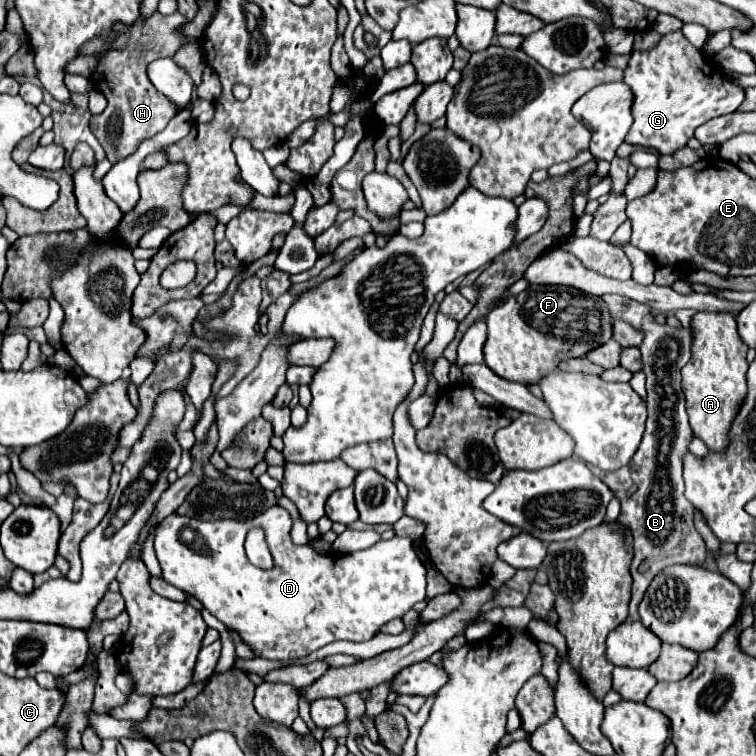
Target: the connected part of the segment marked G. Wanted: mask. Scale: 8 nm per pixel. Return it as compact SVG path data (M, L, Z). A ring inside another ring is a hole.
M682 31L664 35L660 43L648 51L632 51L628 69L624 71L624 83L634 93L634 103L632 103L634 125L626 135L626 143L656 147L662 155L672 155L674 151L686 147L698 125L706 123L712 117L736 111L736 107L744 101L744 89L732 85L719 68L707 62L702 52L688 43Z

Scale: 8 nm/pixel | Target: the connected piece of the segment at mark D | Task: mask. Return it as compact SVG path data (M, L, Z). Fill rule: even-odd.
M278 505L248 521L200 521L192 517L168 515L168 519L158 525L154 537L162 579L184 593L194 595L216 619L220 619L226 627L232 627L256 657L274 661L304 659L338 639L368 641L380 631L382 625L402 617L418 601L426 599L426 567L416 555L412 539L394 537L390 541L378 541L374 547L364 551L348 555L322 555L314 551L312 545L294 545L290 539L290 527L292 519L288 511ZM252 527L262 527L266 533L266 543L274 557L274 567L268 571L254 567L244 553L244 539Z

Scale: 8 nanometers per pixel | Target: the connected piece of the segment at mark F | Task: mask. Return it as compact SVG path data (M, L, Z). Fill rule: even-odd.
M530 285L488 313L484 361L496 375L528 385L538 383L546 373L554 371L560 359L584 357L586 351L606 343L610 337L610 315L598 297L562 285ZM538 327L548 327L548 331L540 331ZM560 327L568 327L568 337L552 333L552 329Z

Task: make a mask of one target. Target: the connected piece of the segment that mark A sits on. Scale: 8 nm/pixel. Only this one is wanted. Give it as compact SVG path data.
M700 311L690 321L692 357L682 367L682 391L690 427L712 451L722 451L728 443L732 415L736 415L746 395L746 351L748 345L736 331L734 315L716 315L716 311Z

